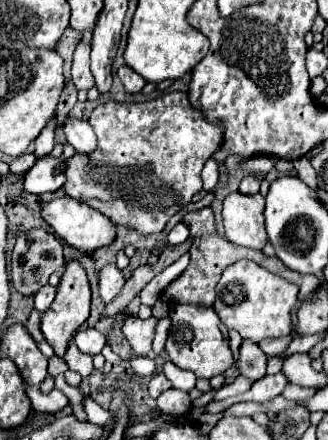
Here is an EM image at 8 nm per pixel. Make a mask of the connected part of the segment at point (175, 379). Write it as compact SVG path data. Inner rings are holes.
M165 358L165 364L163 364L163 372L165 372L165 376L173 382L173 388L179 388L179 390L185 390L185 392L189 392L189 390L195 388L197 376L195 376L193 372L187 372L187 370L177 368L177 366L175 366L171 360L167 360L167 358Z

